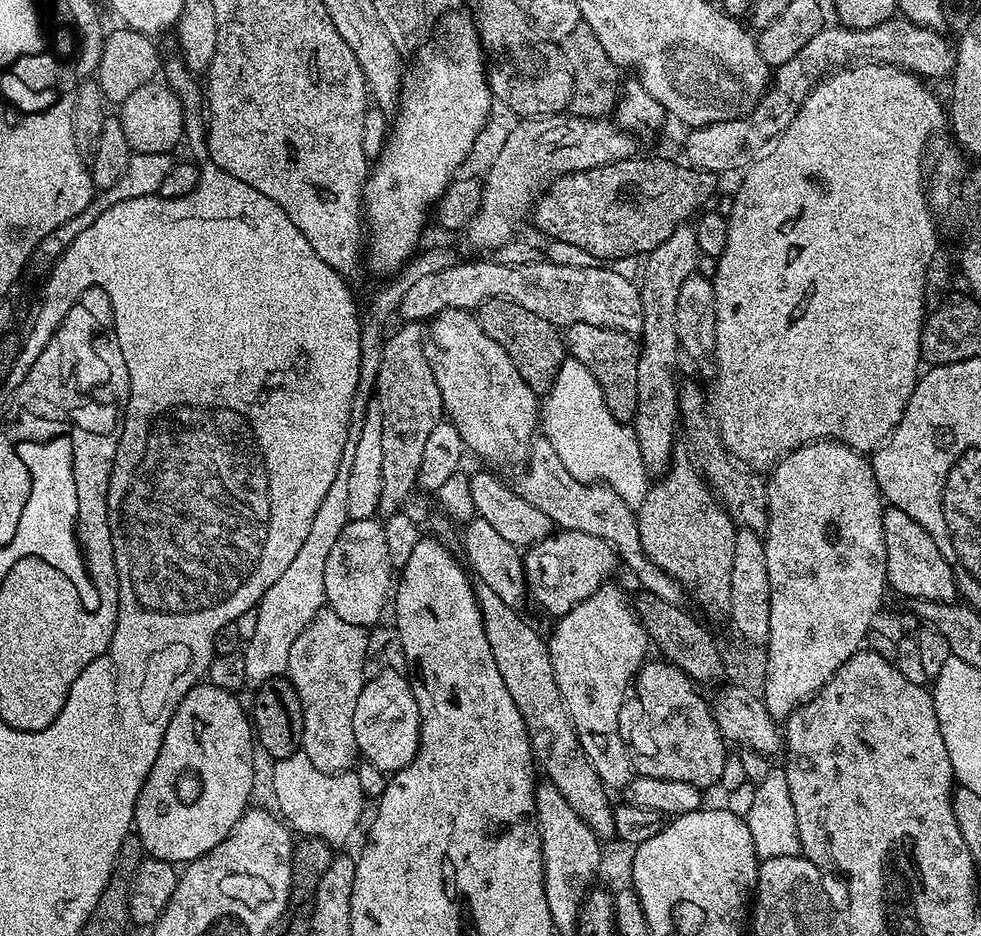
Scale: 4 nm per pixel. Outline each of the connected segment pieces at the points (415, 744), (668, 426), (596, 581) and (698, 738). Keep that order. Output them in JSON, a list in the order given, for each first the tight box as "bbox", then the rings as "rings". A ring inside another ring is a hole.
[{"bbox":[353,671,420,774],"rings":[[[398,671],[369,677],[354,706],[353,725],[357,751],[374,767],[391,774],[409,765],[420,748],[420,711],[409,677]]]},{"bbox":[634,225,700,478],"rings":[[[682,225],[662,246],[648,253],[644,264],[644,277],[638,280],[642,298],[642,343],[638,358],[638,406],[634,427],[642,460],[649,477],[659,478],[668,471],[673,459],[672,447],[680,424],[680,388],[676,384],[676,359],[681,359],[682,349],[678,338],[678,294],[682,282],[696,272],[700,247],[695,227]]]},{"bbox":[523,531,618,618],"rings":[[[553,531],[542,542],[532,545],[523,553],[524,582],[527,595],[552,618],[565,616],[574,606],[578,606],[594,590],[609,583],[618,568],[618,555],[615,549],[594,534],[581,532]]]},{"bbox":[632,658,726,790],"rings":[[[663,658],[649,659],[640,668],[634,681],[634,696],[640,699],[640,708],[648,715],[648,736],[656,743],[656,752],[632,752],[632,767],[641,776],[662,778],[674,782],[690,782],[690,786],[701,790],[719,785],[726,759],[726,741],[716,719],[712,717],[712,708],[699,696],[697,685],[681,668],[668,663]]]}]

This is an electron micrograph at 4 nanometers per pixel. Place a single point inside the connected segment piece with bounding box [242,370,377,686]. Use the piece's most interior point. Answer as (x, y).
(290, 605)

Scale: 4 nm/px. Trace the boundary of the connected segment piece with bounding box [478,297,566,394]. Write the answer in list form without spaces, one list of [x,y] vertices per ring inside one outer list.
[[[494,297],[482,304],[478,308],[478,319],[482,330],[486,330],[486,334],[503,346],[506,354],[510,354],[526,386],[530,386],[530,390],[537,394],[548,393],[566,359],[566,340],[561,329],[537,314],[530,314],[530,309],[506,297]]]

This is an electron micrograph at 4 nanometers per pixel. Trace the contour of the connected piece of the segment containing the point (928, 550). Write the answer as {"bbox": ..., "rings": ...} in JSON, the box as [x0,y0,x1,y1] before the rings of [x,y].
{"bbox":[884,506,958,604],"rings":[[[891,506],[884,509],[884,541],[888,547],[888,588],[908,596],[909,601],[929,600],[939,604],[950,604],[957,599],[958,589],[954,570],[946,558],[942,558],[942,550],[934,546],[934,538],[906,514],[906,510],[898,510]]]}

